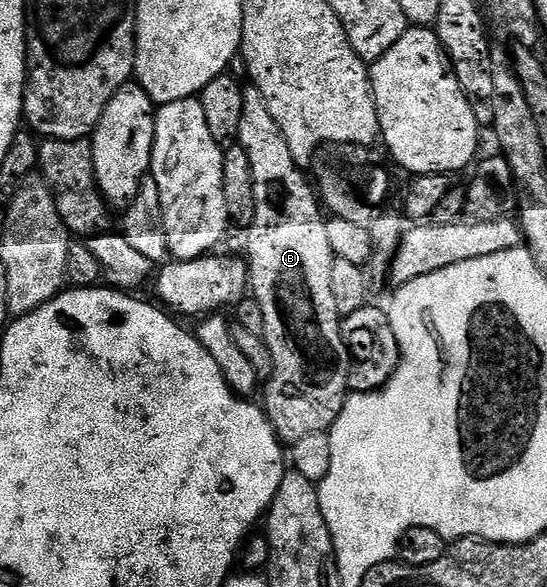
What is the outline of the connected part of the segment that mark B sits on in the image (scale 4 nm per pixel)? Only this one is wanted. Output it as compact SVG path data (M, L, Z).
M247 86L244 87L243 97L245 98L245 106L241 110L241 130L239 131L237 143L243 147L245 154L249 154L249 166L253 170L253 202L255 203L253 222L246 225L245 228L245 232L247 232L245 259L249 265L249 284L253 289L253 299L261 306L261 314L265 314L265 330L262 337L266 340L268 346L271 347L271 353L273 354L273 374L270 380L266 381L261 404L280 441L284 445L290 446L301 442L301 438L307 437L308 434L327 432L333 427L335 420L341 414L343 403L349 395L347 383L349 382L349 370L351 369L351 355L347 349L347 340L343 336L343 322L337 310L337 298L333 298L333 262L337 257L333 254L333 246L329 246L327 220L325 219L324 209L317 199L316 189L313 187L311 180L310 184L303 177L306 176L304 169L300 168L299 163L293 158L293 154L289 154L289 142L285 142L277 122L273 122L273 114L269 114L269 106L265 102L263 95L255 87Z

